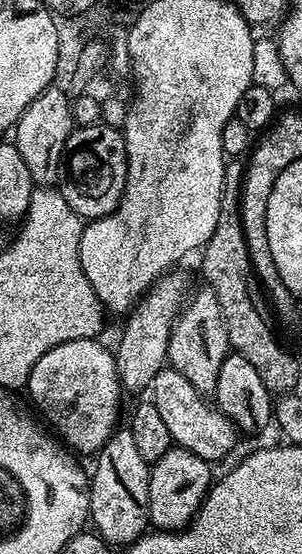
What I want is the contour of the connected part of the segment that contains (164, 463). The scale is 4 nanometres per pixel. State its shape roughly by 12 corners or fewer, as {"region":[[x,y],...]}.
{"region":[[171,445],[152,463],[150,526],[194,521],[212,485],[211,463]]}

